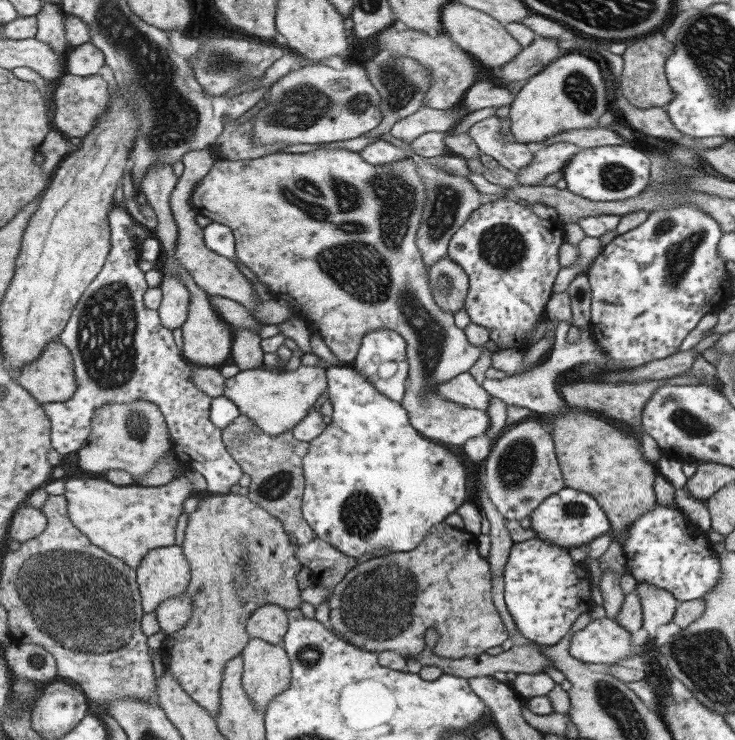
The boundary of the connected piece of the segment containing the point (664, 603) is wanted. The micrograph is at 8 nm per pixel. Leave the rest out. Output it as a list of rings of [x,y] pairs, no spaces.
[[[636,583],[634,591],[639,597],[642,610],[642,628],[649,638],[655,638],[657,626],[672,621],[678,600],[670,592],[647,583]]]

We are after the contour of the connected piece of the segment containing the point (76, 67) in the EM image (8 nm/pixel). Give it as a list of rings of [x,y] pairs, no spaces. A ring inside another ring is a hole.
[[[89,41],[76,46],[65,58],[64,71],[74,76],[90,76],[104,64],[103,53]]]

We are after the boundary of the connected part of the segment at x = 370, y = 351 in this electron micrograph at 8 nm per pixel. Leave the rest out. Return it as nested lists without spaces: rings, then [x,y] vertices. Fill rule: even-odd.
[[[386,328],[366,332],[361,337],[356,355],[349,365],[379,394],[393,402],[401,402],[407,385],[408,362],[405,356],[405,341],[396,332]]]

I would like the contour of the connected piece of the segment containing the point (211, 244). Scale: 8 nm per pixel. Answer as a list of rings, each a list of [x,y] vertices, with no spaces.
[[[211,222],[202,228],[202,237],[207,248],[235,263],[235,267],[245,276],[245,279],[251,283],[260,283],[257,276],[237,260],[234,250],[234,236],[228,226]]]

